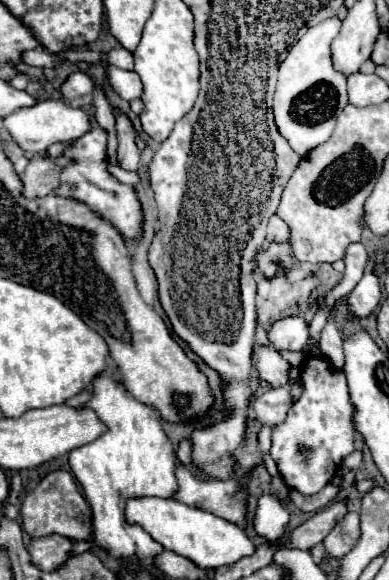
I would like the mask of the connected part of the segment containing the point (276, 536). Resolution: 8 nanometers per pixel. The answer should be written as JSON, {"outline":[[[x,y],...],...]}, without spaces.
{"outline":[[[262,496],[258,500],[258,510],[254,516],[254,528],[260,536],[268,542],[282,542],[286,540],[286,524],[288,524],[288,508],[280,504],[276,496]]]}

